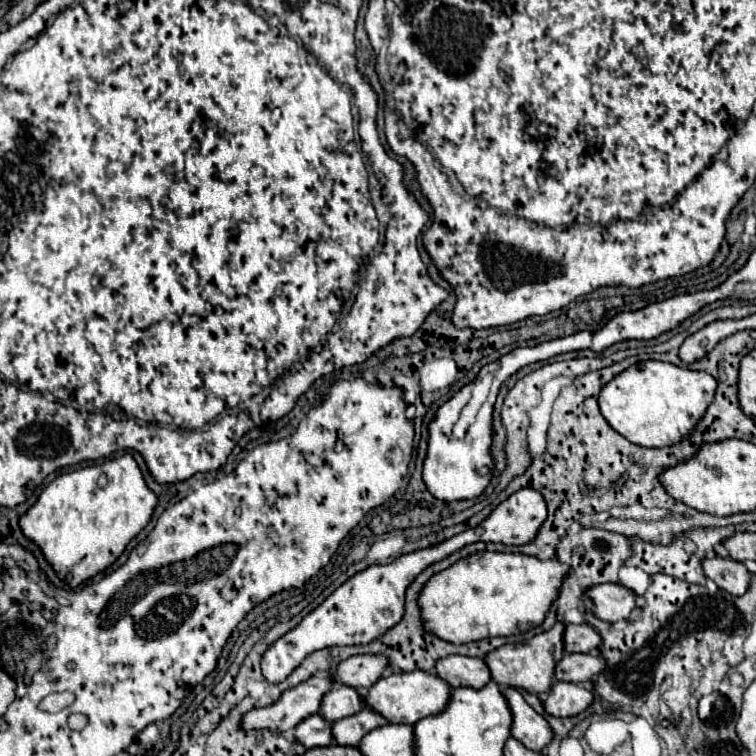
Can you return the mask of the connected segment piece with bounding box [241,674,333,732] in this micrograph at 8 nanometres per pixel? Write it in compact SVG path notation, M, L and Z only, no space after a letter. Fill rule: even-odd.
M315 674L309 680L289 688L281 694L281 698L265 708L249 710L241 720L241 730L271 730L285 732L295 728L303 718L315 714L319 710L321 698L325 690L333 684L331 676Z

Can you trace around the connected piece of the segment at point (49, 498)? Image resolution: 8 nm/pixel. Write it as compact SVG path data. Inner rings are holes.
M123 454L121 458L107 460L101 466L87 466L87 468L75 470L75 472L57 476L41 492L37 502L19 518L19 528L25 534L25 538L29 538L31 542L35 542L41 548L45 560L53 566L55 574L61 580L65 580L69 576L69 586L77 588L85 580L89 580L95 574L109 568L123 554L123 550L131 542L131 538L135 538L149 524L155 504L157 504L157 496L147 488L137 462L133 460L131 454ZM101 474L107 476L105 488L97 486L97 480Z

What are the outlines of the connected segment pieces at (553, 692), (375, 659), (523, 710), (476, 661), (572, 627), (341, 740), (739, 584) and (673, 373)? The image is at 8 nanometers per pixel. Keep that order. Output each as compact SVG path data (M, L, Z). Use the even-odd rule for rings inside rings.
M555 682L553 688L547 692L547 698L543 702L545 712L551 716L575 716L583 712L593 700L593 694L585 688L579 688L571 682Z
M359 654L337 664L333 680L351 688L369 688L387 666L387 658L379 654Z
M513 686L503 690L503 696L507 698L509 710L513 714L513 724L511 724L511 736L517 738L523 746L529 750L541 752L553 738L551 726L543 716L539 716L521 696L521 692Z
M445 656L435 664L435 672L441 680L449 686L469 686L469 688L483 688L489 684L491 674L489 668L481 658L469 656Z
M565 624L565 652L589 652L601 644L601 636L589 624Z
M359 710L357 714L353 716L347 716L347 718L341 718L337 722L331 724L331 734L333 734L333 740L339 744L339 746L357 746L357 742L373 728L377 726L383 726L387 724L385 718L381 718L379 714L373 714L373 710Z
M711 556L701 560L701 568L707 578L711 578L719 588L727 590L729 594L743 594L749 586L749 570L731 558Z
M647 360L629 366L601 388L599 408L613 430L629 442L649 448L675 444L691 434L713 400L717 382L707 372L679 368L667 362Z

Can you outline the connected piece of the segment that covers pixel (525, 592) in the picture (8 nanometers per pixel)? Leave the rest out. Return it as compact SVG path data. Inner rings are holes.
M475 552L467 558L461 558L453 566L433 574L421 588L417 604L421 608L423 630L453 644L467 644L483 638L527 632L543 622L553 598L557 598L557 590L561 588L563 576L567 572L569 568L557 560L539 560L525 554L505 552Z

